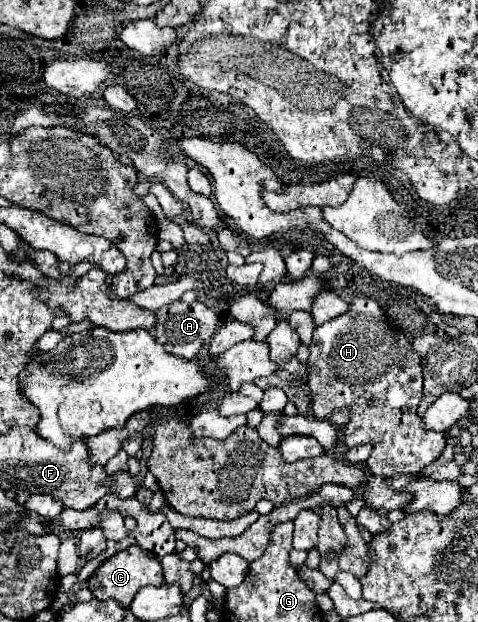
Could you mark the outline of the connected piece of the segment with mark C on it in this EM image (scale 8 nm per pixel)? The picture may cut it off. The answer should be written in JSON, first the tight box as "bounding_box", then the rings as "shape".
{"bounding_box":[86,546,164,606],"shape":[[[130,546],[126,550],[116,552],[114,556],[106,558],[96,568],[96,572],[86,580],[86,586],[94,594],[94,598],[98,598],[98,600],[114,598],[122,606],[130,606],[132,598],[136,596],[136,592],[140,588],[144,588],[144,586],[162,586],[162,584],[164,584],[164,574],[162,574],[160,560],[148,556],[140,546]]]}

